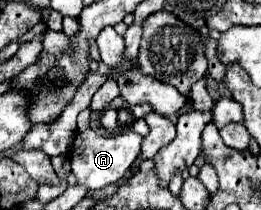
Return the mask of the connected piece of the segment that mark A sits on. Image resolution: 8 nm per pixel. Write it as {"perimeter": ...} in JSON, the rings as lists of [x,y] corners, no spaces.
{"perimeter":[[[93,129],[77,133],[70,150],[70,152],[76,153],[69,153],[71,173],[77,177],[77,183],[87,187],[89,191],[101,189],[109,183],[117,183],[125,175],[125,171],[131,167],[131,163],[137,159],[137,155],[141,151],[141,139],[143,137],[133,131],[113,135],[113,137],[101,137]]]}

